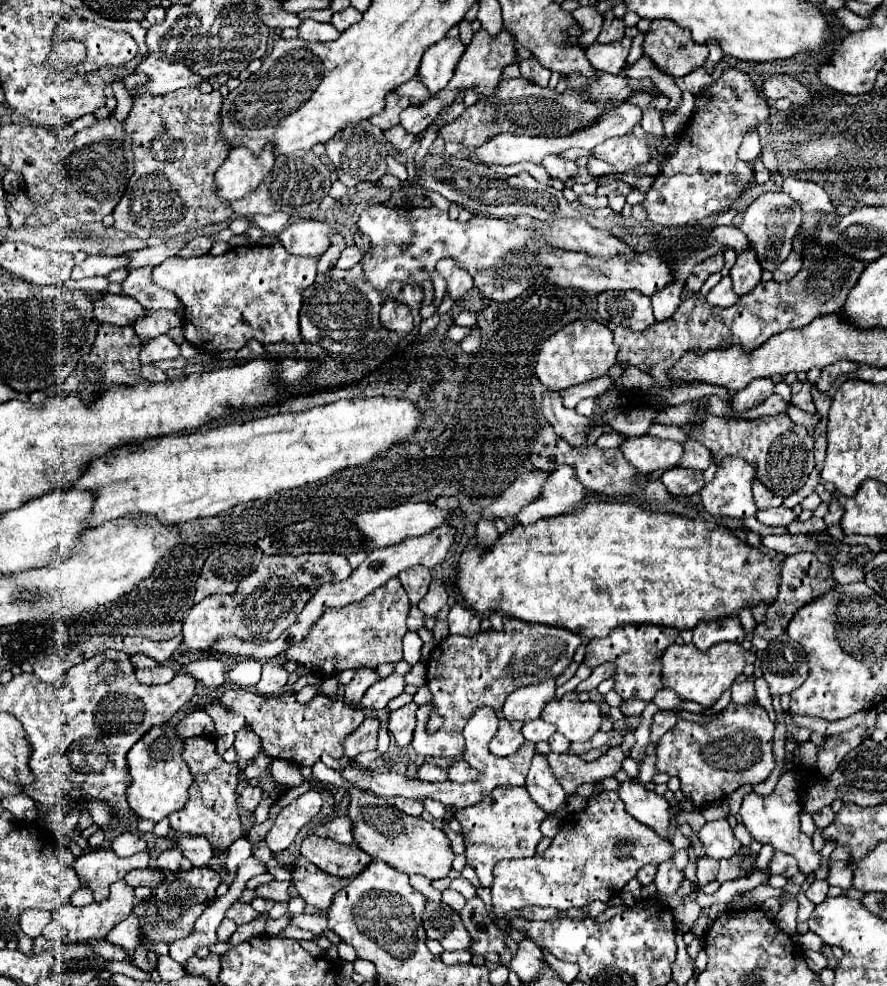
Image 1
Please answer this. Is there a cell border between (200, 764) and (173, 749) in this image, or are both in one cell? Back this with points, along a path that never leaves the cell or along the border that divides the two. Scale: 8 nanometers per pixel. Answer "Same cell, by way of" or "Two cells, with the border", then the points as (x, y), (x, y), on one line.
Two cells, with the border (174, 812), (182, 809), (182, 806), (185, 806), (185, 803), (187, 803), (188, 790), (193, 782), (190, 767), (183, 759), (185, 750), (184, 740)

